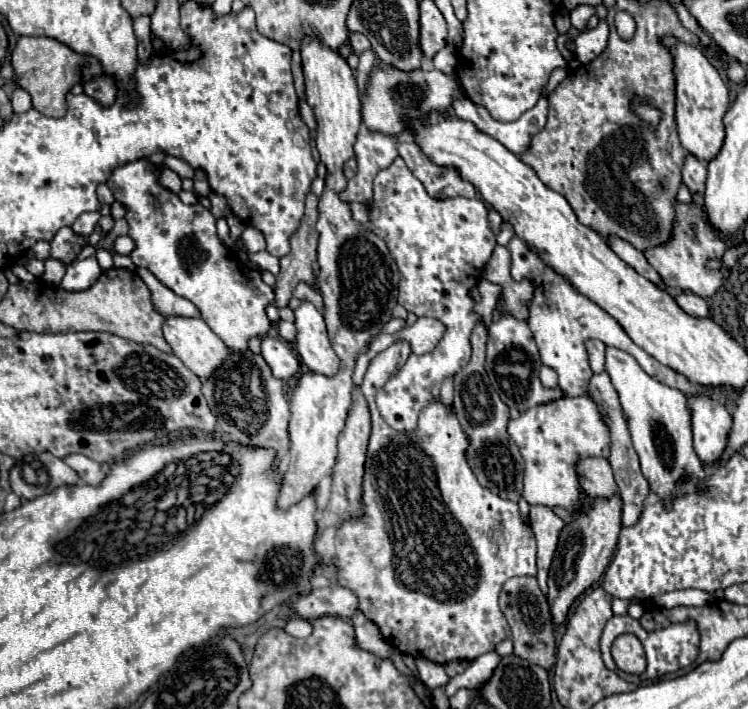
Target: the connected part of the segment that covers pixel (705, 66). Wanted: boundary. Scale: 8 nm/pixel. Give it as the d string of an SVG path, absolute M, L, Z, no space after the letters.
M662 37L660 43L670 51L674 59L674 77L676 77L676 129L682 141L682 147L696 155L698 159L710 161L716 151L720 151L720 143L724 143L724 111L728 111L730 97L728 87L714 69L714 65L706 59L700 47L682 43L676 37Z

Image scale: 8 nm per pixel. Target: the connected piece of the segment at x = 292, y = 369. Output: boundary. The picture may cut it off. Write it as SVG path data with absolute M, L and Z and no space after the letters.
M266 335L262 339L262 355L278 379L290 379L300 369L300 361L290 345L282 339L276 339L276 335Z

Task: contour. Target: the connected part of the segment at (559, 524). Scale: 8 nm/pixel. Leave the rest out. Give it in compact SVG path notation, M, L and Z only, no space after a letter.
M534 505L534 507L530 507L530 525L532 525L532 531L534 531L536 541L538 541L538 559L536 559L538 573L536 573L536 579L538 579L542 593L546 595L546 591L548 591L548 587L546 587L548 567L552 563L552 557L554 557L558 535L564 529L564 521L560 517L556 517L550 507Z

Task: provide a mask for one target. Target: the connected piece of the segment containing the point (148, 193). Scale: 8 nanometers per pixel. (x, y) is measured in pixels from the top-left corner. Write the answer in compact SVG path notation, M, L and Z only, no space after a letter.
M140 159L140 163L126 163L124 167L118 167L108 179L108 187L114 193L116 201L120 201L126 207L126 221L130 225L128 235L136 245L130 253L130 259L136 267L150 269L176 295L192 301L200 309L202 319L230 349L244 351L244 347L248 347L250 337L262 339L268 333L270 321L264 315L264 307L274 301L274 291L260 279L258 271L248 269L236 259L232 251L224 247L216 233L216 221L206 207L202 207L200 203L184 205L178 199L178 195L164 191L164 187L156 183L156 175L160 173L160 169L162 167L154 167L146 159Z

